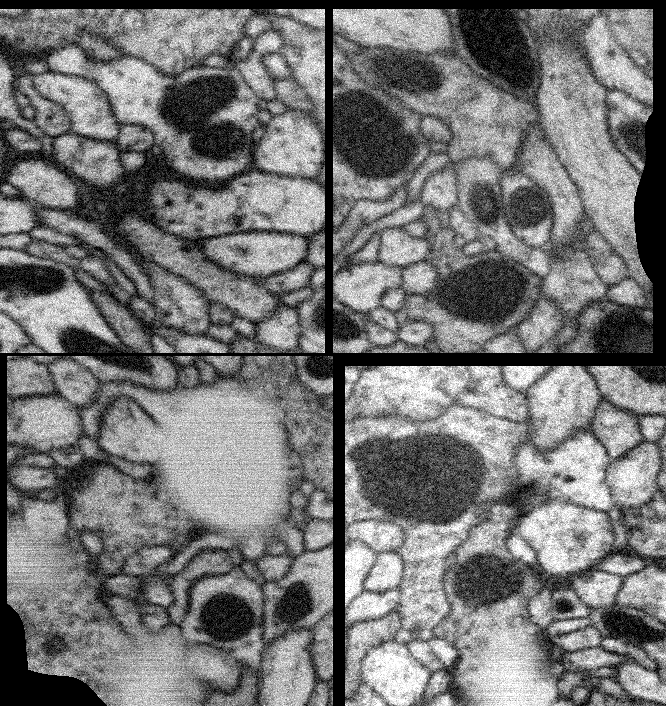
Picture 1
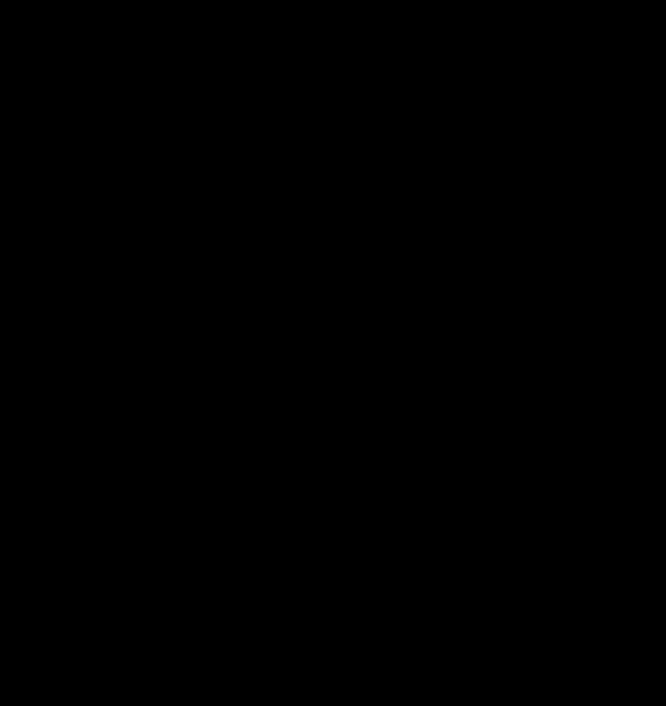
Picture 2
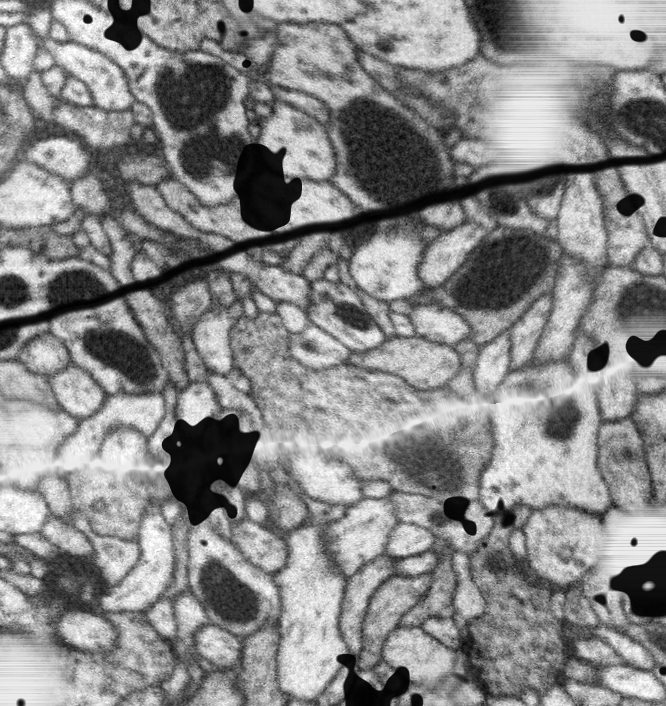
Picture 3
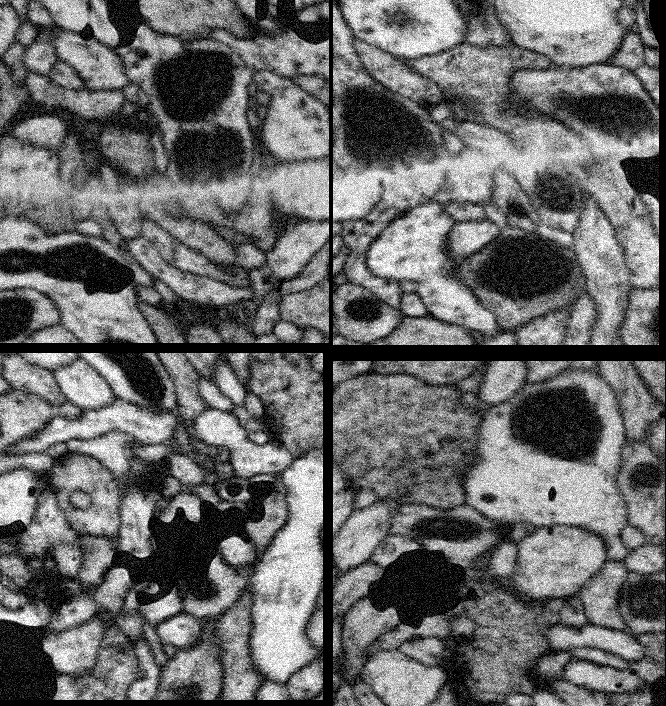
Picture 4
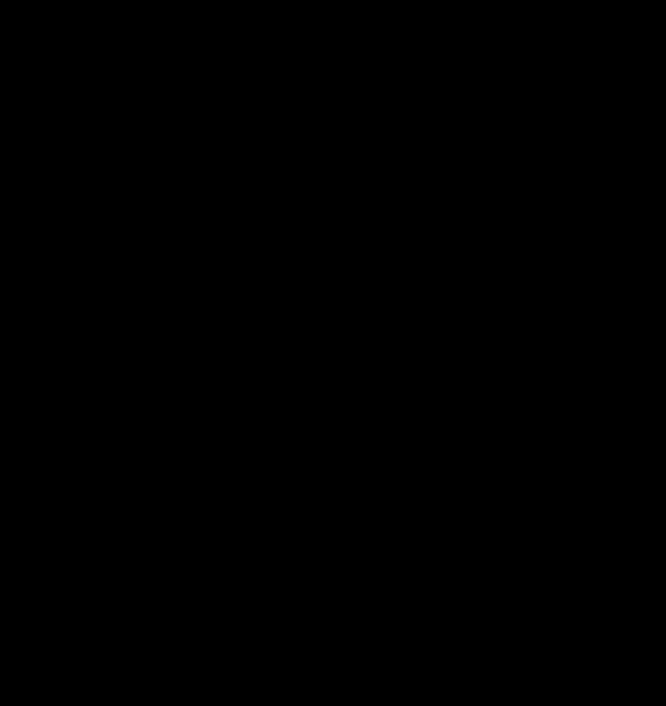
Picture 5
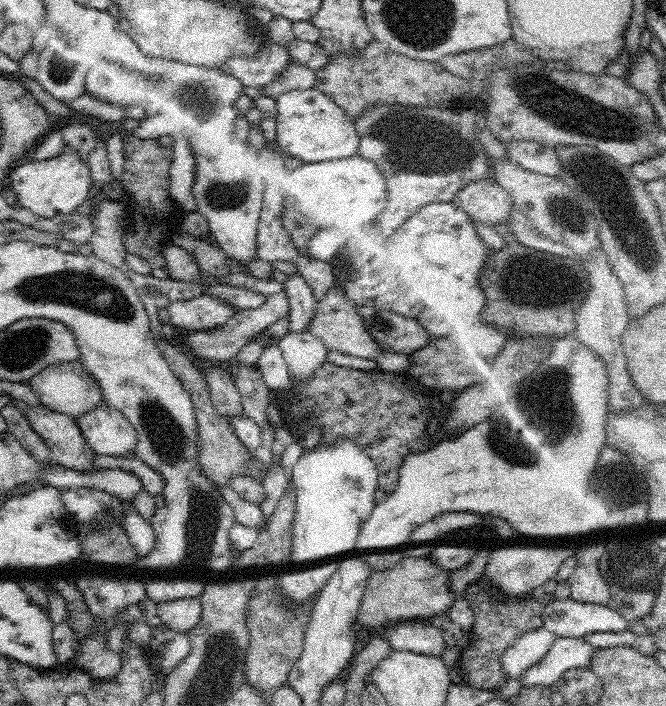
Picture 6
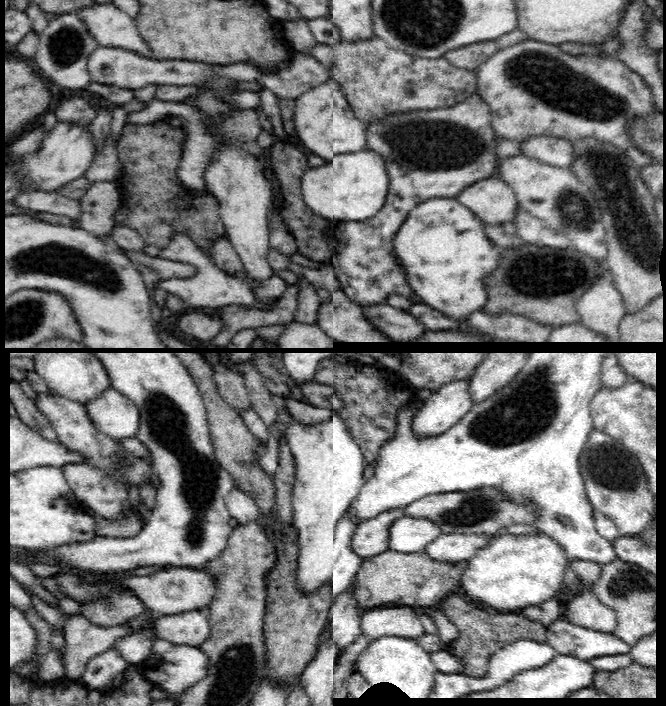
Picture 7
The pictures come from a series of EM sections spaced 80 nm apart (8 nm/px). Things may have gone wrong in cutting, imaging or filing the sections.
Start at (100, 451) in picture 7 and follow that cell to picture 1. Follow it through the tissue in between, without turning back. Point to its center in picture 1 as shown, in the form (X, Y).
(23, 378)

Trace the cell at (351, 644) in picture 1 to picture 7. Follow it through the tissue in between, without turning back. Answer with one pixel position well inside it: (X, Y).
(397, 578)

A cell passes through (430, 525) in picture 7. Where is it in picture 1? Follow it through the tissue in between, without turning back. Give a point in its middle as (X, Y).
(387, 573)

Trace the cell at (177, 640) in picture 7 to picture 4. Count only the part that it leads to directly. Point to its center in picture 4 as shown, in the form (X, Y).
(182, 631)

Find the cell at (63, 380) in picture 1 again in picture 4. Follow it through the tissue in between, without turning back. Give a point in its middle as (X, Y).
(82, 384)

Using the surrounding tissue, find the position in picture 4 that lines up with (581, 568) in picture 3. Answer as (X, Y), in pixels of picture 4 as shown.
(582, 575)

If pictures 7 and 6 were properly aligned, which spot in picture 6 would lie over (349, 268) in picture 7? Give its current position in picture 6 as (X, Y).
(358, 281)

